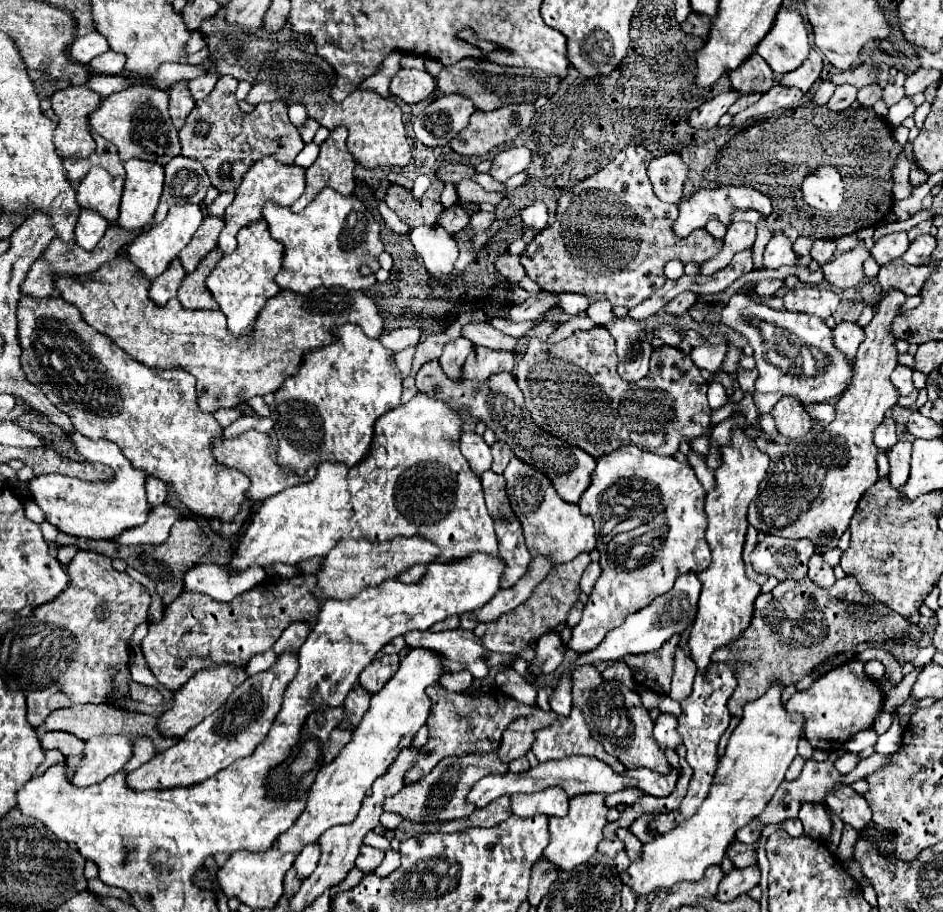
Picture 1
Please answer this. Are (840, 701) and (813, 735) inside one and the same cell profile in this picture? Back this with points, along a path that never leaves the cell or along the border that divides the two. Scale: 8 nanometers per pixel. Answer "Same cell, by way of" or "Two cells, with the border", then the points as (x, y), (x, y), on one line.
Same cell, by way of (822, 728)

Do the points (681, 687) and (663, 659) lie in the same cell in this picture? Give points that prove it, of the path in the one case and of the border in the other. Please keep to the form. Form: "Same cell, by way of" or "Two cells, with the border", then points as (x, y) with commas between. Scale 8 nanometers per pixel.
Two cells, with the border (669, 694), (670, 686), (672, 683), (672, 674), (674, 671), (674, 654), (678, 646)

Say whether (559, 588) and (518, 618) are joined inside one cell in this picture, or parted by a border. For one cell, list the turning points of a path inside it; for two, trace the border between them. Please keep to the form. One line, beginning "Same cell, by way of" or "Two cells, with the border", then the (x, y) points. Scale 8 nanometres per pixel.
Same cell, by way of (521, 614)

